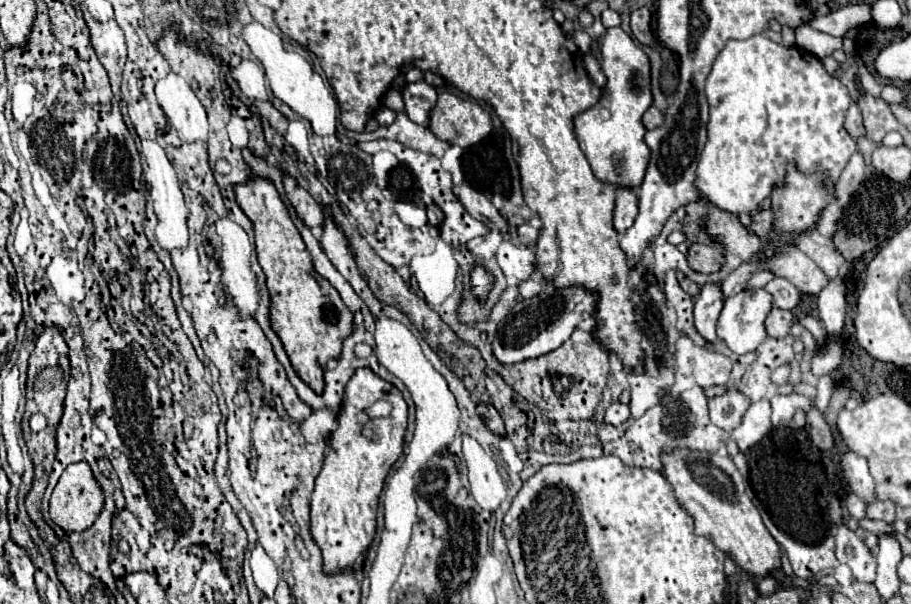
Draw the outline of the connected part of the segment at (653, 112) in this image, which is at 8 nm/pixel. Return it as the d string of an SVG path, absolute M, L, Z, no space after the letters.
M652 105L652 107L644 113L642 123L644 123L644 127L646 127L646 129L654 129L654 127L662 125L662 113Z

